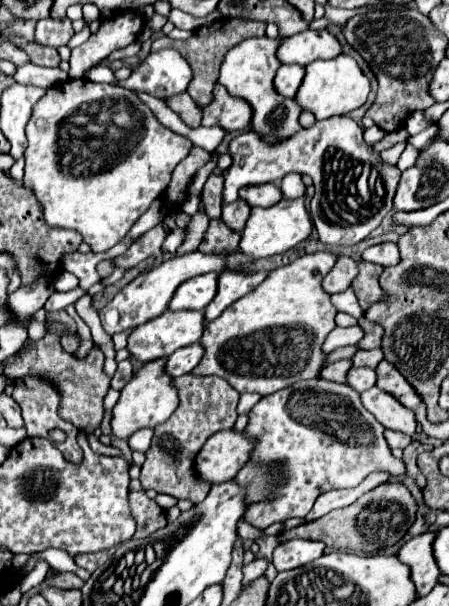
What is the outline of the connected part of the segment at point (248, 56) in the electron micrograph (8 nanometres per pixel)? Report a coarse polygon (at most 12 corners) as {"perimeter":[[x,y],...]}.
{"perimeter":[[250,37],[224,57],[218,83],[254,109],[270,143],[300,131],[296,99],[280,97],[278,37]]}

